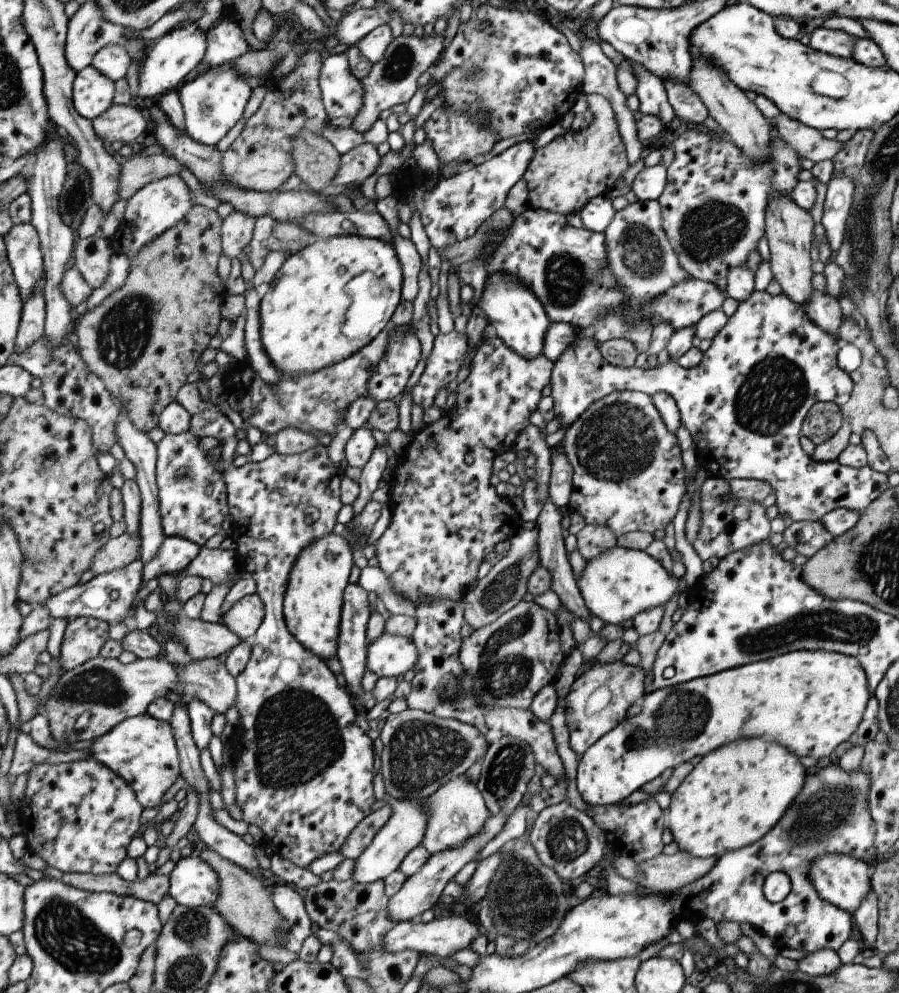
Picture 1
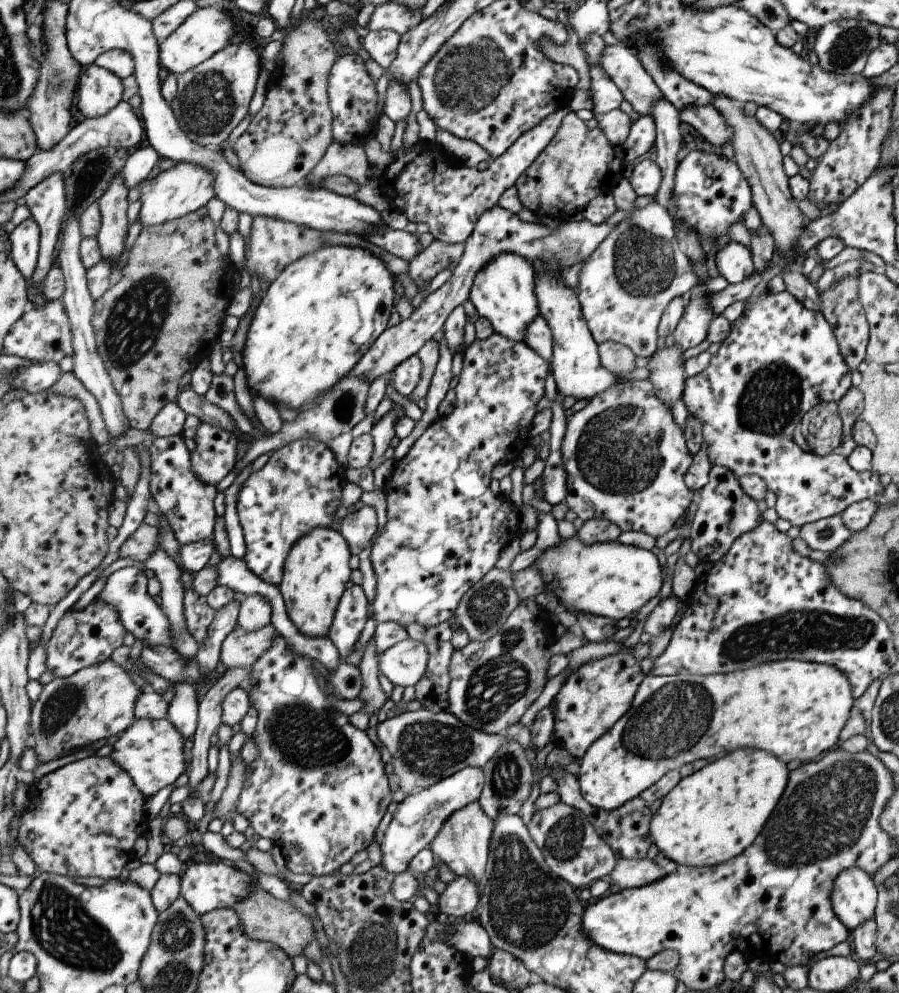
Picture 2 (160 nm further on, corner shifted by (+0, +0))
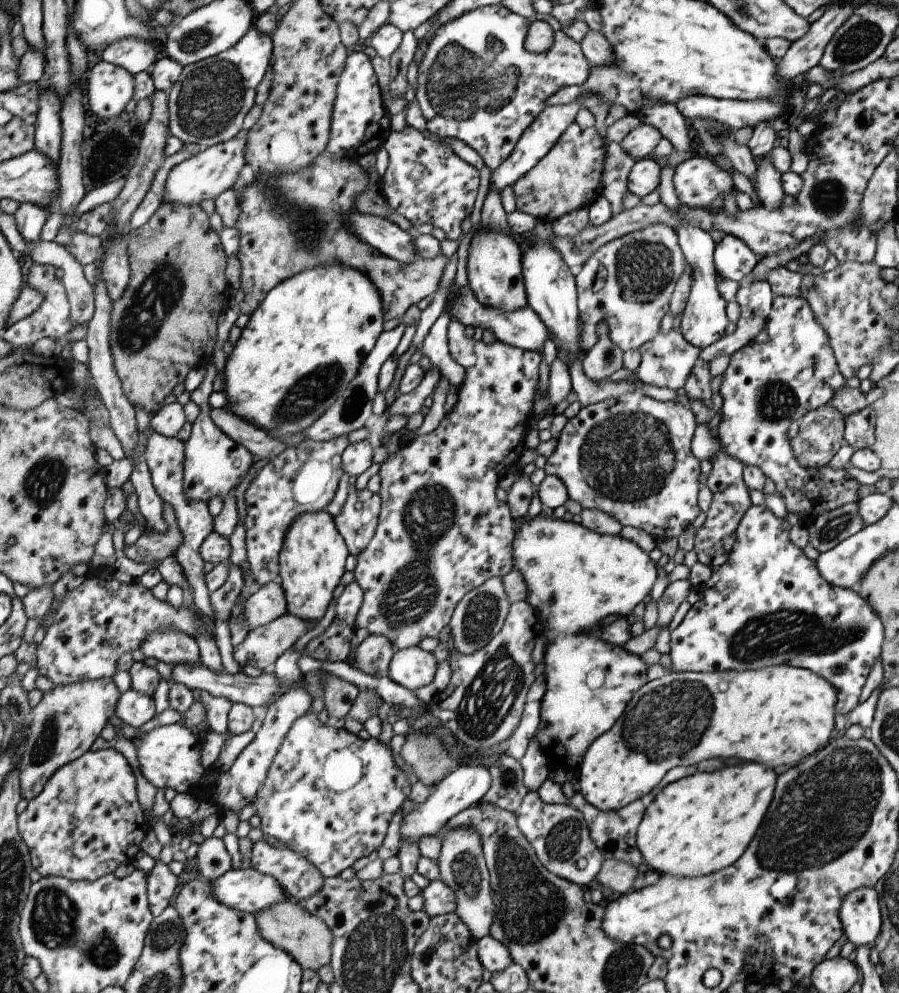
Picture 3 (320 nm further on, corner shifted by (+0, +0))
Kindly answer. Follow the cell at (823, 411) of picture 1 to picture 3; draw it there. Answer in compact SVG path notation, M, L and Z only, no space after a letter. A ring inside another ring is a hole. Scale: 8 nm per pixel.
M828 403L810 410L798 421L796 436L789 439L793 458L806 469L820 469L824 467L833 458L833 454L839 450L839 447L845 444L843 432L844 418L831 404Z

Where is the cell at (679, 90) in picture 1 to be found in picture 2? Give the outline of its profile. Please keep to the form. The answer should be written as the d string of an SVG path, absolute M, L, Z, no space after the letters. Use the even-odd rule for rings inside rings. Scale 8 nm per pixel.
M711 105L687 107L679 111L679 116L680 122L692 126L709 144L721 147L731 142L732 128L715 107Z

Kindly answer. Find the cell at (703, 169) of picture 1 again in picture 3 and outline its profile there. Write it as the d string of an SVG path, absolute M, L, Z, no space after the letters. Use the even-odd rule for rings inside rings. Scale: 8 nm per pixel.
M691 156L675 166L673 190L682 204L689 208L707 209L716 196L735 194L731 171L719 168L707 156Z

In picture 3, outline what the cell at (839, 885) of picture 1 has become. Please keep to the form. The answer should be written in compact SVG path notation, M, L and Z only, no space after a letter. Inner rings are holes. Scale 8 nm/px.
M873 887L852 890L841 901L838 917L842 932L856 947L871 947L881 926L878 894Z

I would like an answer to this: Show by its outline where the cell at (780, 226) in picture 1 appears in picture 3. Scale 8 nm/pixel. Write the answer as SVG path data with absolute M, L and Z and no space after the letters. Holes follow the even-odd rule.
M768 157L757 158L757 160L753 158L753 162L755 162L757 170L750 183L759 205L769 212L781 208L782 199L785 196L779 179L781 173L775 170L775 166L771 164Z

